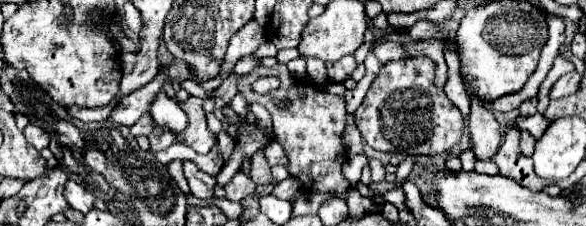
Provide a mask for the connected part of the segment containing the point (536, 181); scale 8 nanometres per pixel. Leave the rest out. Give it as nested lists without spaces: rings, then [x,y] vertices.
[[[508,125],[504,129],[502,135],[502,143],[496,151],[496,155],[492,157],[492,161],[498,165],[500,175],[504,177],[512,177],[516,179],[520,185],[532,189],[532,191],[540,191],[546,185],[550,185],[550,179],[542,179],[534,173],[532,167],[532,159],[524,157],[520,153],[520,131],[516,125]]]

